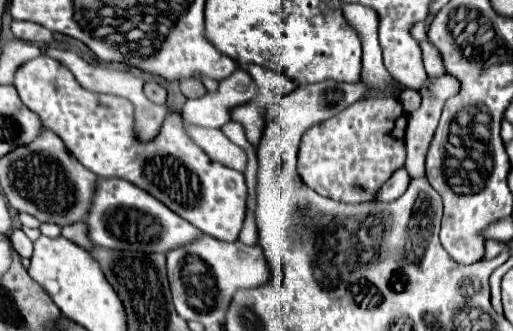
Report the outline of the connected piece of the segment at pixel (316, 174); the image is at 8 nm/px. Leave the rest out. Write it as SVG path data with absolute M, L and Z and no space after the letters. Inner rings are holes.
M398 98L358 100L304 134L298 154L298 172L320 196L350 204L370 202L382 184L404 164L406 124L406 112L402 104L398 104Z

